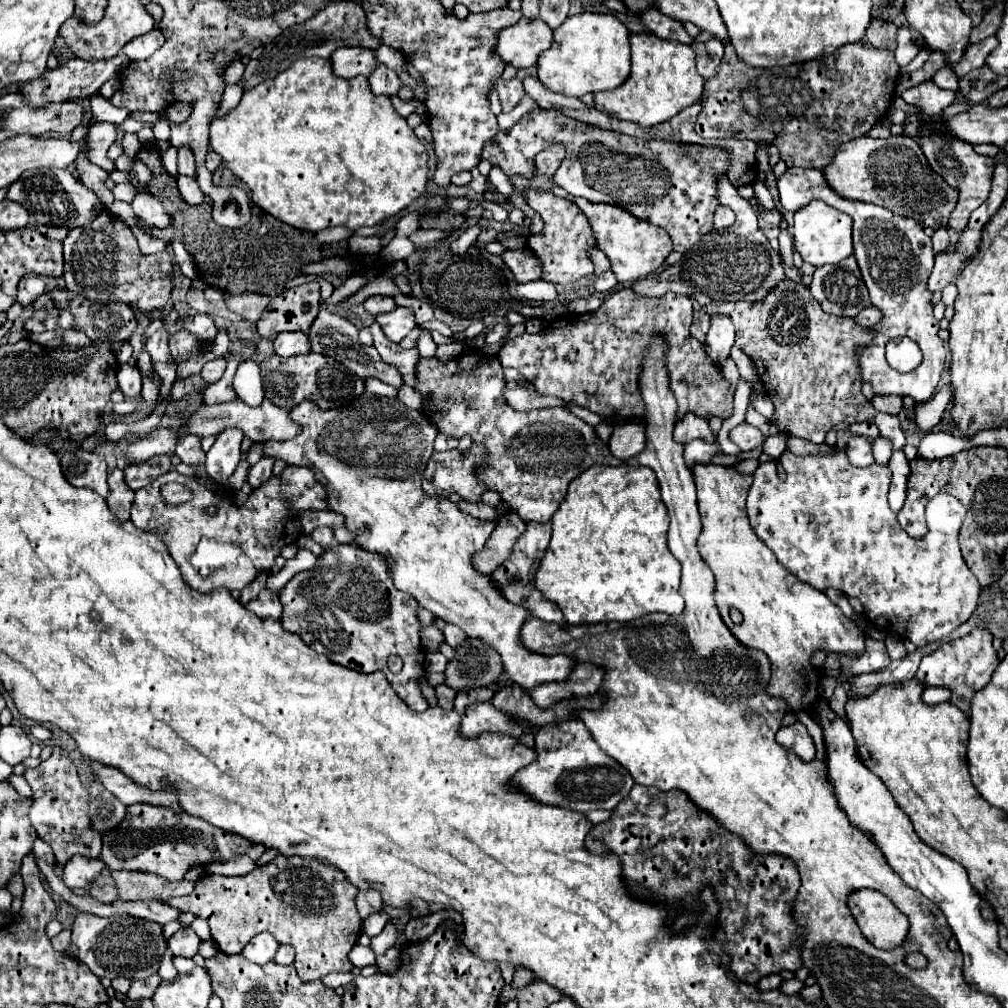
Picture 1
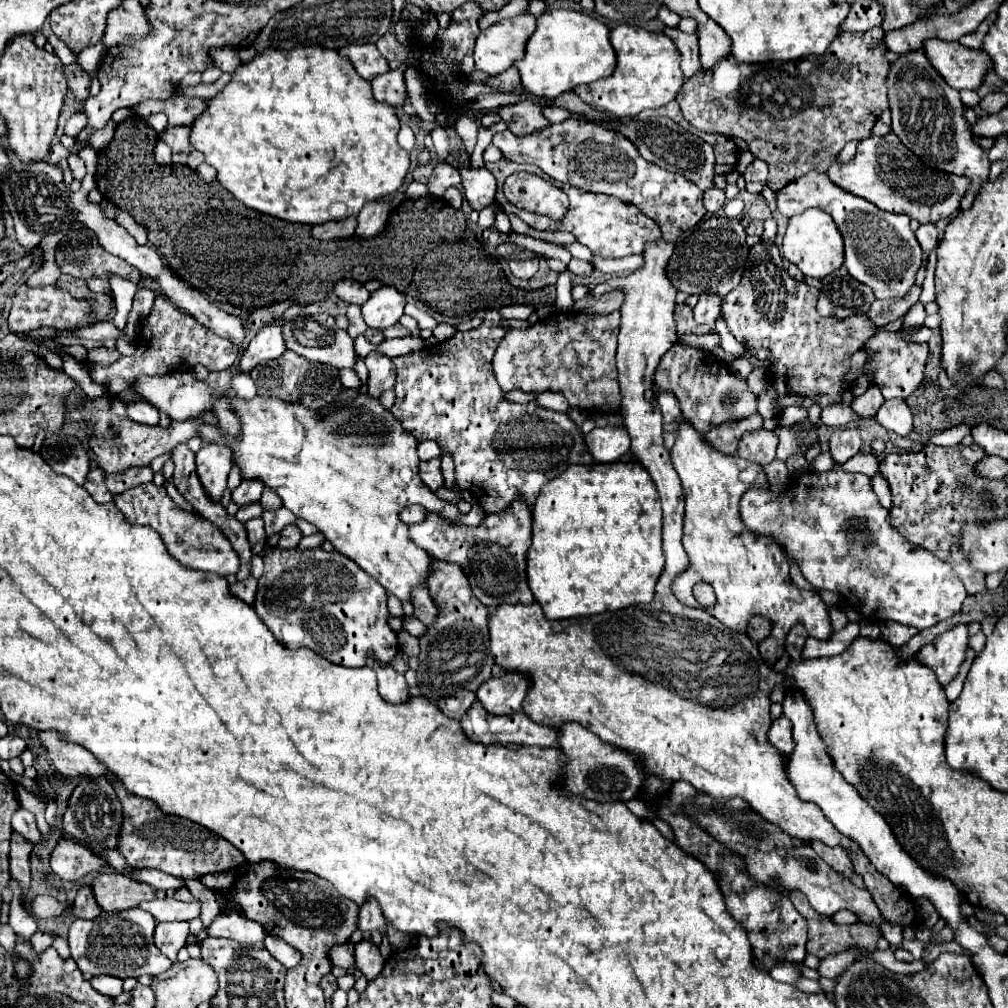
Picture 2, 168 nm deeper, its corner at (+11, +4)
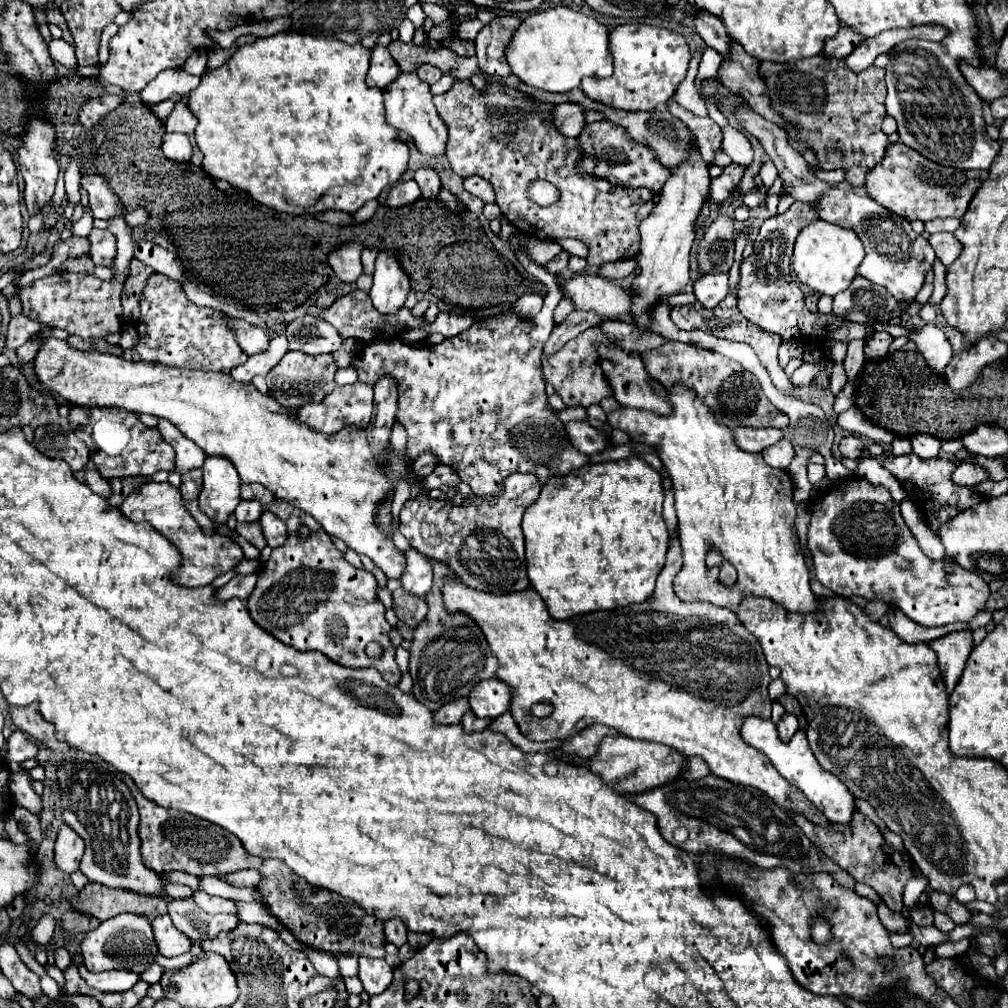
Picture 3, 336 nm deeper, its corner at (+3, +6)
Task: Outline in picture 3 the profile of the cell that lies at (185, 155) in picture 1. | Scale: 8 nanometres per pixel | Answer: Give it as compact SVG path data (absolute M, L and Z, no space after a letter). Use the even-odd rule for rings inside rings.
M176 103L172 115L166 121L166 131L168 133L184 133L184 135L192 135L196 129L196 117L192 117L192 113L188 111L186 103Z

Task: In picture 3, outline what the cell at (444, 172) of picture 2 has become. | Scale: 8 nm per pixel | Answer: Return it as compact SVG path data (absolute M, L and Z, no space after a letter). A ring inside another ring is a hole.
M468 177L466 183L464 183L464 189L466 189L470 195L482 199L484 203L494 203L494 201L496 201L492 185L490 185L488 181L484 181L482 177Z

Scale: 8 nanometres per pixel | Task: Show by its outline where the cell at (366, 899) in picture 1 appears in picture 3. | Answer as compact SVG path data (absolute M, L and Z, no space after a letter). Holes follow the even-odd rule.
M388 919L384 923L384 937L388 943L394 943L396 947L402 947L406 943L406 927L400 919Z

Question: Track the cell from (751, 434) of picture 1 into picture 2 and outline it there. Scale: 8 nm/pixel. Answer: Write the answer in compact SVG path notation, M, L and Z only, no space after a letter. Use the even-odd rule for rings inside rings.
M766 429L750 431L740 441L738 455L758 465L768 465L770 461L776 459L776 447L778 447L778 435L774 431L766 431Z

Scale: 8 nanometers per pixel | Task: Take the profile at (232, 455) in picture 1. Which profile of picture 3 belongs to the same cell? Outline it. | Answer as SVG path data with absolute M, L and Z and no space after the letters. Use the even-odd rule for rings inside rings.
M206 457L204 465L202 465L202 473L204 473L204 485L202 485L202 493L198 497L198 505L210 519L214 519L218 523L226 523L228 515L240 503L240 483L242 481L236 473L236 467L232 465L232 461L224 461L224 457Z

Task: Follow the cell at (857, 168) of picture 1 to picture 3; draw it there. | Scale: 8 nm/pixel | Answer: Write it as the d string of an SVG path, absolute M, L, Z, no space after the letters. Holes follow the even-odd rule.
M890 143L882 161L868 173L864 181L866 193L890 209L892 213L906 217L908 221L930 221L936 217L962 217L968 209L972 195L988 177L988 171L964 171L954 167L942 167L928 161L904 143Z

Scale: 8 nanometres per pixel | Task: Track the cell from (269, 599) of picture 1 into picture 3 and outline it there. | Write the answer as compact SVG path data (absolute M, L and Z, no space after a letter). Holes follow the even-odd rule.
M252 573L252 575L236 575L222 589L218 589L218 597L222 601L228 601L232 597L238 597L238 599L246 601L248 599L248 593L252 593L252 589L256 587L256 581L258 581L258 575L256 573Z

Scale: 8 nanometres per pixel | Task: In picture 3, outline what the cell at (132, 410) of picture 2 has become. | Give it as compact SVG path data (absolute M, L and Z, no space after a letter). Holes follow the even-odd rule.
M158 419L158 431L176 451L176 473L184 475L204 463L206 453L194 441L184 437L168 419Z

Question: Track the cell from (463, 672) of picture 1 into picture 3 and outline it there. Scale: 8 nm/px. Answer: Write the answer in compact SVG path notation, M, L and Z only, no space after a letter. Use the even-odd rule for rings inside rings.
M426 595L426 603L428 615L418 629L414 629L410 649L410 677L414 679L412 695L430 711L438 711L448 701L466 697L476 683L494 677L498 661L492 649L488 649L484 633L480 633L478 625L474 625L468 615L448 613L442 595Z

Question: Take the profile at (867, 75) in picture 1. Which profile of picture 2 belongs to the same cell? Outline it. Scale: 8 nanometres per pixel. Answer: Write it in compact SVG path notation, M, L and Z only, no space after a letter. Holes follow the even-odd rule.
M880 27L866 31L864 35L838 35L828 47L832 53L808 57L796 65L738 63L734 57L724 57L712 71L702 71L684 81L676 101L684 113L684 119L692 127L744 139L748 143L748 151L756 159L768 163L768 187L778 191L808 171L826 173L848 141L862 141L870 137L874 123L882 111L888 109L886 73L890 65L884 57L886 47L880 43L882 37L884 31Z

